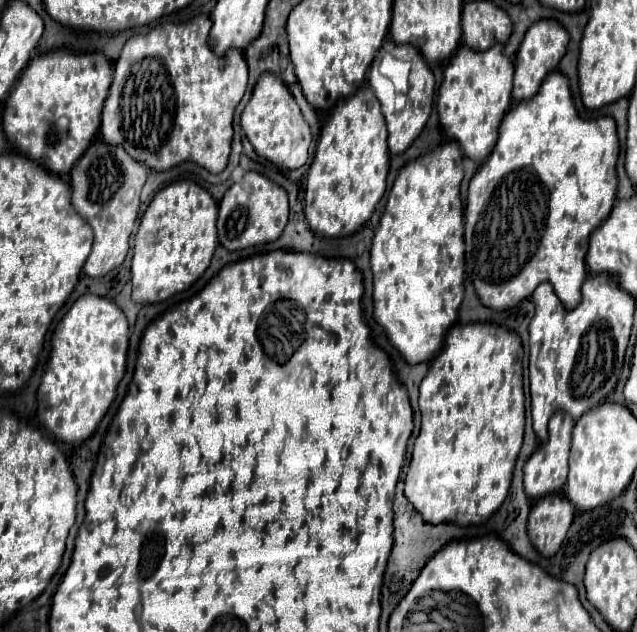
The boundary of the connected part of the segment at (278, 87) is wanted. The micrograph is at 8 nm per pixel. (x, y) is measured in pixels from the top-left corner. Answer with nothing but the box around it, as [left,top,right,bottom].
[241,73,311,169]

